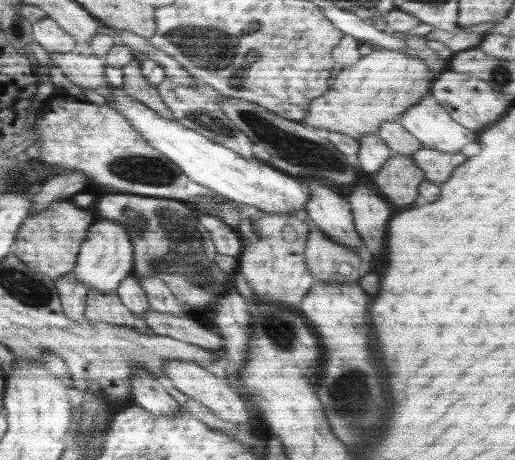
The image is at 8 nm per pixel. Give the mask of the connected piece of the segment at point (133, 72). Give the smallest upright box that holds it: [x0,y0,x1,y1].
[122,55,174,121]

